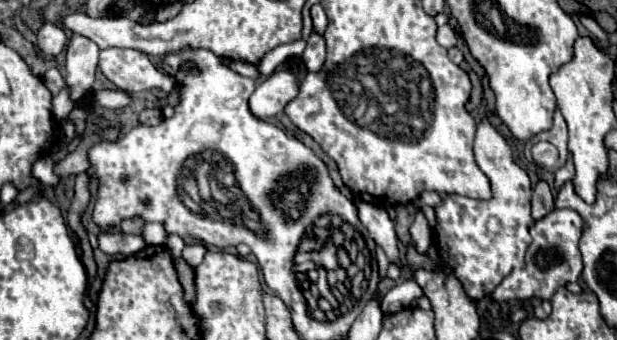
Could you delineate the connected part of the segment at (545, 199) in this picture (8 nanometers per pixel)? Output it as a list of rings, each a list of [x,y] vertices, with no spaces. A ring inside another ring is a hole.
[[[539,181],[537,187],[533,189],[531,207],[533,207],[533,219],[535,221],[543,219],[547,213],[551,213],[555,209],[555,205],[553,205],[553,193],[551,193],[551,189],[549,189],[549,185],[545,181]]]

